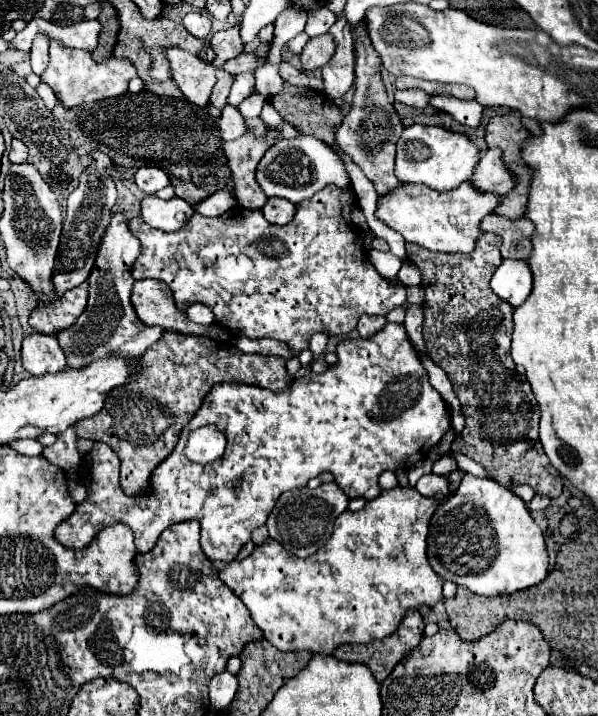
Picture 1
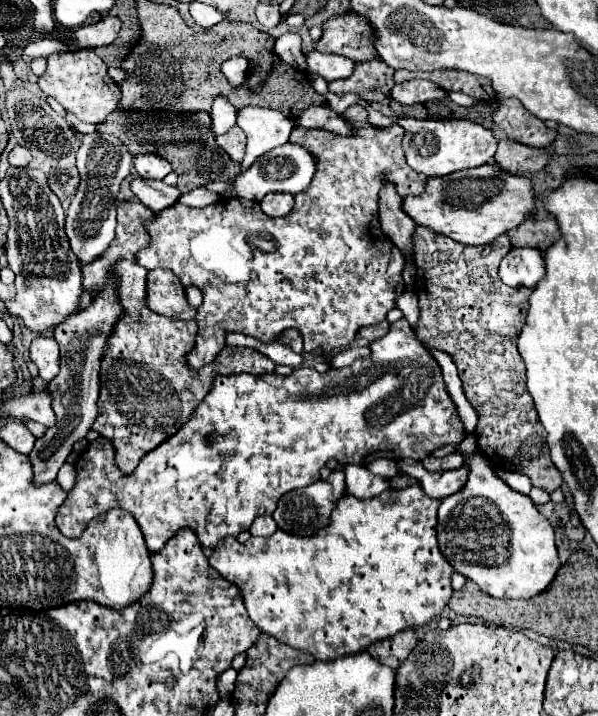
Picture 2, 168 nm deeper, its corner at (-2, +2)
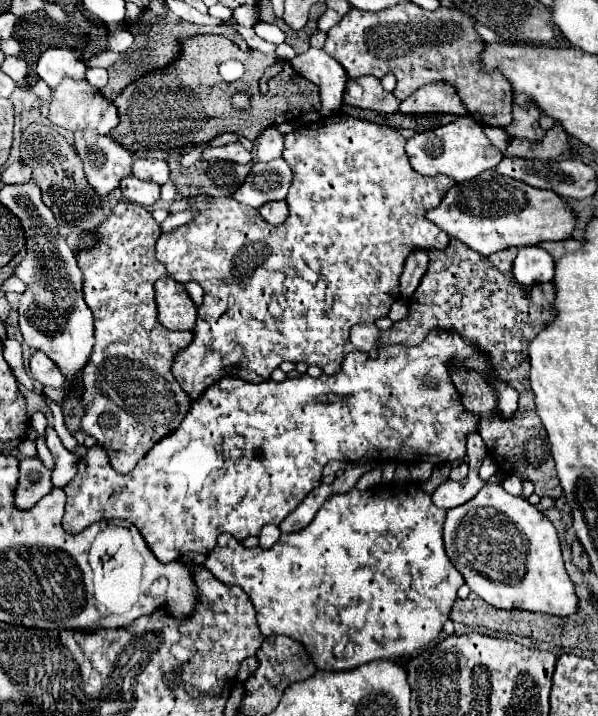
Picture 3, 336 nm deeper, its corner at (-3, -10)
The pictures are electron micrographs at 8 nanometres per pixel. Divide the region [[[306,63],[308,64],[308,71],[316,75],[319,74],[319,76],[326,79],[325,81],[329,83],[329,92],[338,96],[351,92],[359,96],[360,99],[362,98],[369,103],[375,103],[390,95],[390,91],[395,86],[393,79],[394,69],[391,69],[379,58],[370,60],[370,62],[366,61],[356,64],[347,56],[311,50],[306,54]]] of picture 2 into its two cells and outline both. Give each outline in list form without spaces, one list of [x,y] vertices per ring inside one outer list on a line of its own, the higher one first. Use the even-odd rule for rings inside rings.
[[[311,50],[306,54],[308,71],[326,79],[330,83],[333,80],[350,78],[354,73],[356,63],[347,56],[339,54],[326,54]]]
[[[379,58],[357,63],[350,78],[333,80],[329,83],[328,90],[338,96],[351,92],[360,99],[375,103],[390,95],[395,86],[394,73],[394,69]]]

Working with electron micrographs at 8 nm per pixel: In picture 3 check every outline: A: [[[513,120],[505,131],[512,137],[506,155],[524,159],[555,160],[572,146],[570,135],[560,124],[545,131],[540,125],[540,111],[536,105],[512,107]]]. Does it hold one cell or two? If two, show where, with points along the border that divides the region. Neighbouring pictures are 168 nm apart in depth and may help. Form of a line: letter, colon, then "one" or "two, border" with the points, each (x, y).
A: two, border (546, 131), (540, 139), (536, 140), (527, 138), (512, 139)

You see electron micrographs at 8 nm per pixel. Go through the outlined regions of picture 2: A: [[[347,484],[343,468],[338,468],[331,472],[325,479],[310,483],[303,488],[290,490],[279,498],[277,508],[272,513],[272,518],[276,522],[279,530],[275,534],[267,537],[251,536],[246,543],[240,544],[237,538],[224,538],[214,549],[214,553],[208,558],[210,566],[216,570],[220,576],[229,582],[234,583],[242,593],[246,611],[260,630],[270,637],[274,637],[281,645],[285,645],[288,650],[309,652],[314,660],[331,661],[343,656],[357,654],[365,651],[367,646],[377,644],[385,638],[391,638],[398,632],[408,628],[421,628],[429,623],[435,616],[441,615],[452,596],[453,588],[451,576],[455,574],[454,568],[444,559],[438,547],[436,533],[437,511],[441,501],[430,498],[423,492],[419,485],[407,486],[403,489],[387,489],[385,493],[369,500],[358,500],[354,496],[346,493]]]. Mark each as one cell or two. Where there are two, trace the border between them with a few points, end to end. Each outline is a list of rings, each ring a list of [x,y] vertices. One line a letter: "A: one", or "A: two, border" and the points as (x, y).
A: two, border (347, 493), (334, 504), (327, 526), (315, 534), (303, 536), (279, 529)

